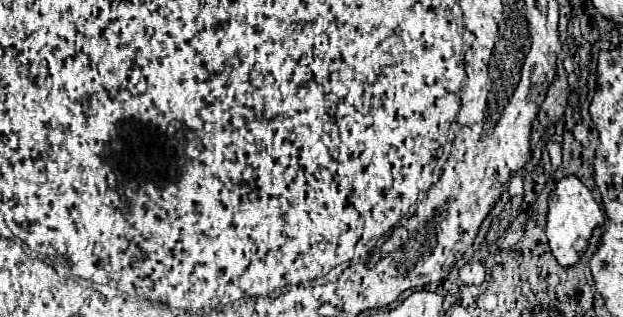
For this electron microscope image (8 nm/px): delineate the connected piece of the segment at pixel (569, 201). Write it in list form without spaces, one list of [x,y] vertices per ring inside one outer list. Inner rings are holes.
[[[566,177],[558,181],[554,195],[550,195],[548,201],[548,223],[546,223],[546,237],[548,245],[552,249],[552,255],[562,267],[572,267],[580,261],[584,251],[588,249],[588,239],[592,237],[594,229],[604,223],[604,215],[594,201],[592,193],[586,189],[586,185],[576,177]]]

